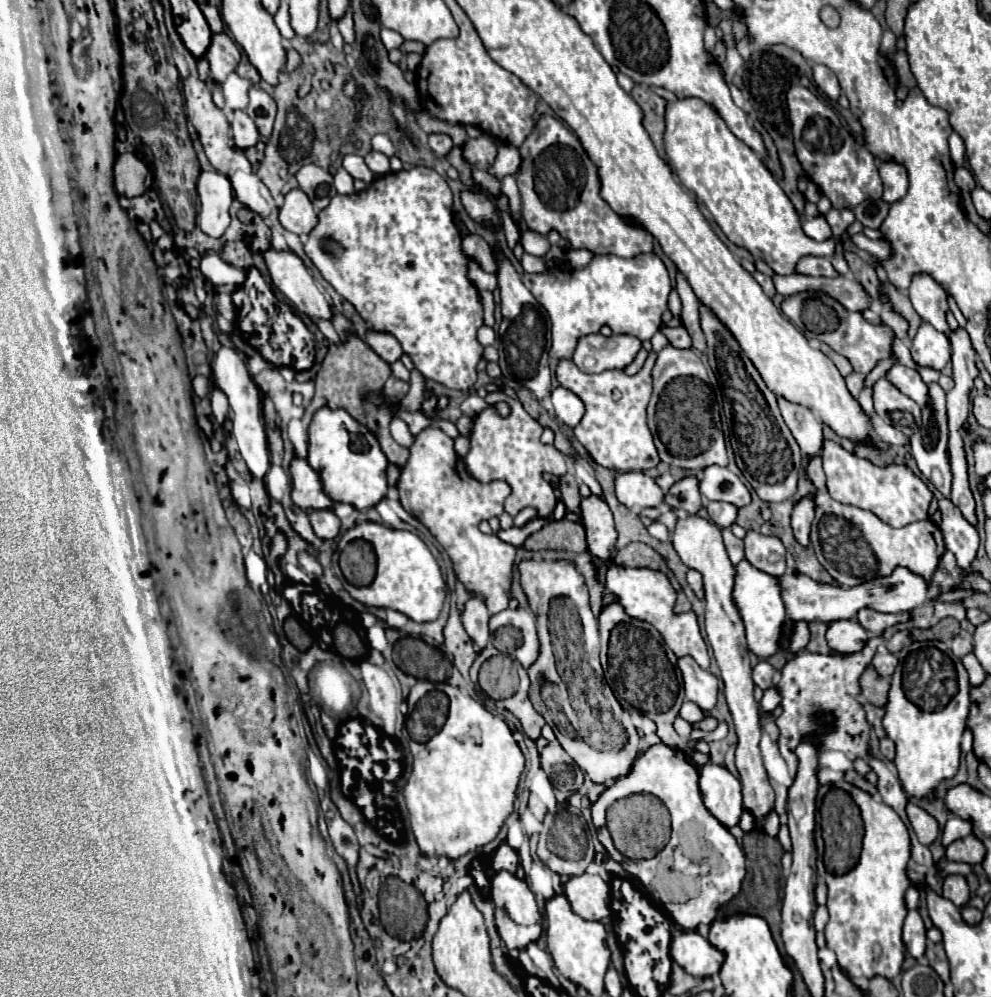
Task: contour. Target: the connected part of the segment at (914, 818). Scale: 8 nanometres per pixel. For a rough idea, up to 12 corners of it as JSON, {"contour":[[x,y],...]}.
{"contour":[[907,805],[907,817],[919,843],[939,837],[939,823],[919,805]]}

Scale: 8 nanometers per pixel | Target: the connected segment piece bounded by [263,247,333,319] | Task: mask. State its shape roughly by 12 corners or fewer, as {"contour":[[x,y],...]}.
{"contour":[[293,251],[265,253],[273,285],[311,319],[331,305]]}

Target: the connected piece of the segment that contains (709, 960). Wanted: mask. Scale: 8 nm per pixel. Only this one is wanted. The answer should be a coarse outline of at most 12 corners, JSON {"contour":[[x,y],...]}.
{"contour":[[697,931],[671,941],[671,957],[689,975],[717,973],[723,953]]}

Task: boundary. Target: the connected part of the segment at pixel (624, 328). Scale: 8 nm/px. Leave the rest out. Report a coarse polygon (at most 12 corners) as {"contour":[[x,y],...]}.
{"contour":[[655,253],[525,273],[549,357],[609,325],[653,337],[671,279]]}

